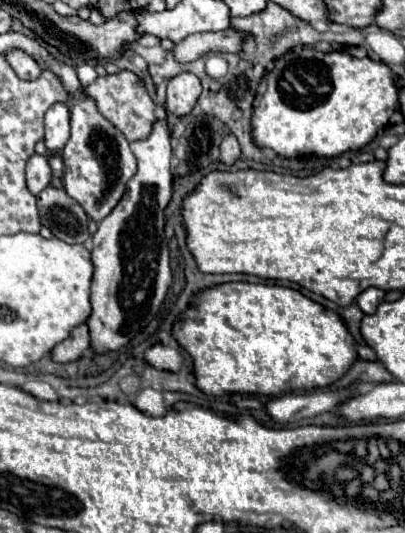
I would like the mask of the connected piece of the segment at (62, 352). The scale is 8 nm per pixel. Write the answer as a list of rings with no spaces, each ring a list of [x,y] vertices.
[[[83,323],[83,325],[79,325],[79,327],[75,327],[65,341],[61,341],[61,343],[57,343],[57,345],[53,347],[51,359],[53,359],[55,363],[77,361],[87,347],[89,347],[89,329],[87,329],[85,323]]]

